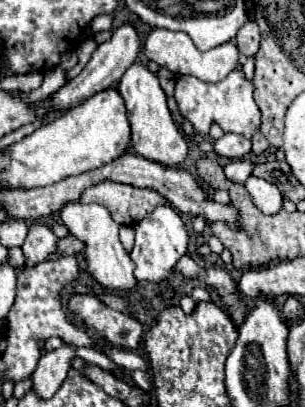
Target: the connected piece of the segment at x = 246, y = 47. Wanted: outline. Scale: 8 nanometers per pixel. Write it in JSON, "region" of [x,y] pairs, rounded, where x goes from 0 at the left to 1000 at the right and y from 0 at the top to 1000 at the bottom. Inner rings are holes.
{"region":[[[816,49],[810,59],[790,64],[790,74],[777,79],[777,118],[784,128],[810,143],[810,138],[836,138],[849,123],[849,69],[830,49]]]}

